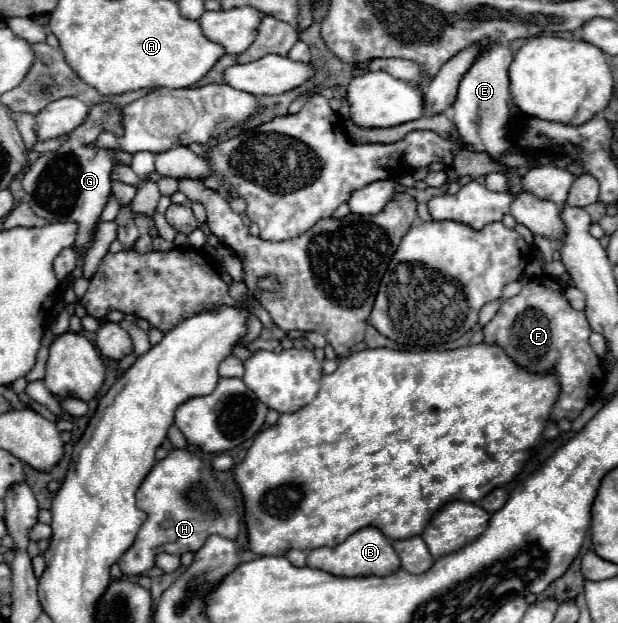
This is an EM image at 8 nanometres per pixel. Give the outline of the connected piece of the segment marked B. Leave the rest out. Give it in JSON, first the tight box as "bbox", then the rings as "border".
{"bbox":[307,527,399,577],"border":[[[365,527],[359,529],[357,533],[349,535],[341,545],[335,547],[319,547],[311,549],[307,555],[307,565],[313,569],[325,569],[327,573],[337,573],[343,577],[359,577],[359,575],[389,575],[393,569],[399,569],[399,557],[393,549],[391,539],[387,539],[379,529],[375,527]]]}

